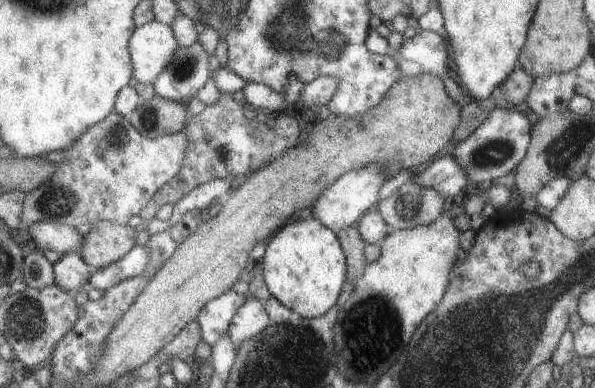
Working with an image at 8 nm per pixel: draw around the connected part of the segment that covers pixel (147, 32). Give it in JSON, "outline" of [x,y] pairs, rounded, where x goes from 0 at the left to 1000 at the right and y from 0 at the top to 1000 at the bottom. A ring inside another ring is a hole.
{"outline":[[[261,52],[230,75],[218,124],[232,211],[261,214],[282,180],[304,119],[291,64]]]}

